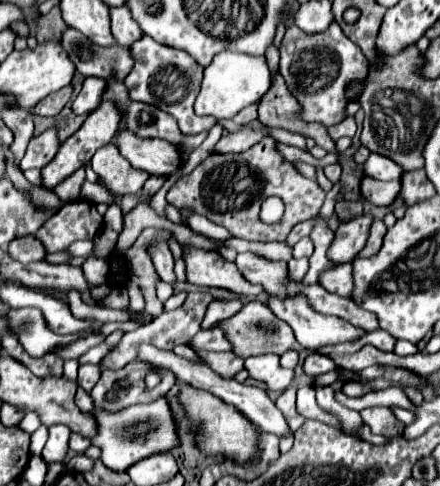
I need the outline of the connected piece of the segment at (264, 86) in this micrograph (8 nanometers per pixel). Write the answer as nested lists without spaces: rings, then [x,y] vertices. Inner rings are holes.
[[[222,51],[214,57],[214,61],[204,69],[202,89],[194,103],[194,113],[212,115],[218,121],[232,119],[244,107],[260,101],[270,87],[270,69],[264,57],[250,57],[244,53]]]

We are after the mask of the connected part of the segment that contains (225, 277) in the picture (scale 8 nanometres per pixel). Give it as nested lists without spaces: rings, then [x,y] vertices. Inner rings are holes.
[[[186,247],[186,275],[188,283],[200,287],[200,289],[228,289],[240,299],[254,299],[258,297],[264,289],[258,285],[248,283],[242,273],[238,273],[234,263],[228,263],[214,251],[198,249],[198,247]]]

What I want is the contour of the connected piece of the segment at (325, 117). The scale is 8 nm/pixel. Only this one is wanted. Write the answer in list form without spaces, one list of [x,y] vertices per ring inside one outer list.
[[[332,23],[326,31],[308,35],[298,27],[290,25],[280,45],[280,75],[284,77],[290,93],[298,99],[302,107],[302,121],[320,123],[324,127],[338,125],[346,119],[346,87],[356,81],[364,81],[368,73],[368,61],[340,29],[338,23]]]

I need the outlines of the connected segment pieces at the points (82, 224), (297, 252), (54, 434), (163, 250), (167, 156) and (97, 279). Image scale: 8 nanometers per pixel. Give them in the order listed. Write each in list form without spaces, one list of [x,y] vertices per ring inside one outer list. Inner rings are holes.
[[[78,201],[64,205],[56,215],[52,215],[36,237],[42,241],[48,253],[54,249],[66,249],[78,239],[92,239],[102,229],[102,215],[90,201]]]
[[[304,237],[302,241],[298,241],[298,243],[294,245],[294,249],[292,249],[294,259],[300,259],[300,257],[310,257],[310,255],[312,255],[312,251],[314,251],[314,245],[312,245],[310,237]]]
[[[64,425],[48,427],[48,441],[46,441],[46,447],[42,451],[42,457],[46,463],[64,459],[66,451],[68,451],[68,437],[70,437],[68,427],[64,427]]]
[[[156,243],[154,247],[150,247],[150,255],[152,255],[152,261],[154,261],[154,267],[156,267],[158,277],[160,277],[164,283],[174,285],[174,283],[176,283],[174,257],[172,257],[168,245],[166,245],[166,243]]]
[[[126,131],[118,135],[118,149],[132,167],[150,175],[172,175],[182,165],[182,149],[162,139],[140,139]]]
[[[88,259],[82,265],[82,271],[86,271],[86,281],[90,285],[104,285],[108,279],[108,259]]]

